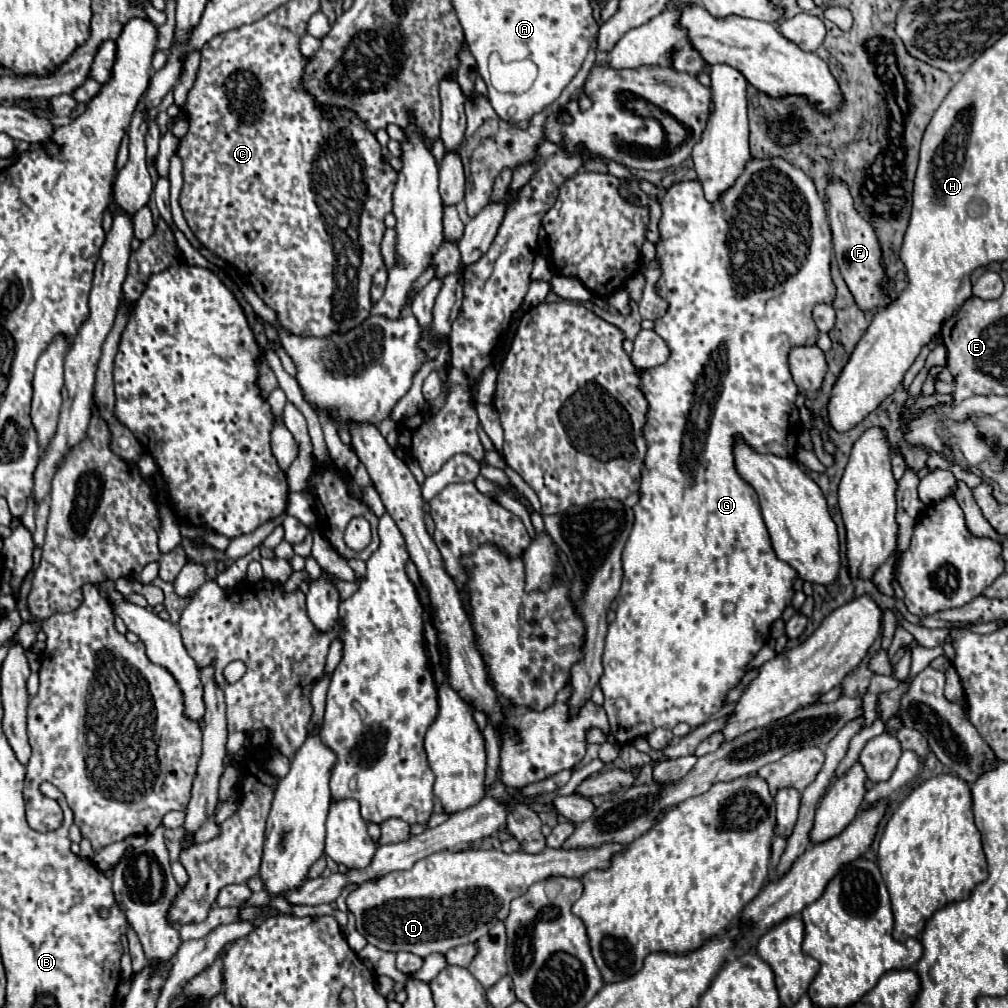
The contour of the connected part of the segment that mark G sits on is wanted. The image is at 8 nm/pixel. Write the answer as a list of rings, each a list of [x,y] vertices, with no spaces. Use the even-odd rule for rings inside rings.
[[[751,157],[743,173],[733,183],[733,187],[729,187],[717,201],[705,199],[699,179],[673,183],[661,199],[661,211],[663,211],[659,219],[661,241],[657,243],[657,261],[659,261],[661,277],[655,283],[655,291],[669,303],[669,307],[663,317],[655,319],[655,333],[667,343],[671,355],[663,365],[641,371],[641,393],[649,403],[647,423],[643,425],[643,431],[641,431],[647,443],[647,453],[641,469],[639,501],[633,507],[633,513],[635,513],[633,531],[623,549],[623,583],[617,595],[617,611],[615,611],[617,617],[609,625],[609,631],[605,637],[603,677],[599,681],[605,695],[603,707],[611,723],[611,735],[615,737],[617,743],[633,741],[635,737],[645,737],[651,733],[651,729],[657,729],[657,727],[673,729],[677,723],[689,723],[697,727],[705,723],[711,715],[715,715],[723,707],[723,701],[729,689],[733,689],[741,681],[747,663],[767,643],[771,623],[781,617],[783,609],[793,599],[793,583],[797,573],[795,569],[791,569],[791,565],[775,557],[767,527],[761,517],[759,499],[755,495],[755,489],[735,469],[733,449],[737,439],[741,439],[757,453],[771,453],[771,455],[789,457],[789,459],[795,457],[797,435],[801,427],[799,409],[795,405],[795,397],[799,389],[791,377],[787,357],[789,357],[789,351],[795,347],[817,345],[819,329],[813,319],[813,307],[819,303],[833,303],[835,299],[835,285],[829,273],[831,249],[833,249],[831,227],[827,221],[825,203],[821,201],[813,179],[805,175],[799,167],[787,163],[783,157],[769,157],[769,159]]]

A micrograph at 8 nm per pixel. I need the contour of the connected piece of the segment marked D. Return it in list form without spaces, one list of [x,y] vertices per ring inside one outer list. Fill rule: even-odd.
[[[601,845],[599,849],[573,849],[573,851],[545,849],[539,855],[529,855],[523,851],[507,855],[501,849],[439,851],[425,859],[419,859],[407,871],[395,871],[373,881],[365,881],[347,895],[345,903],[347,909],[355,915],[357,931],[367,939],[367,943],[379,947],[381,951],[391,951],[391,953],[409,951],[423,959],[431,953],[445,955],[447,949],[475,943],[491,929],[491,925],[503,921],[509,913],[511,899],[519,897],[519,893],[525,893],[533,883],[555,875],[581,877],[591,869],[605,869],[611,861],[611,853],[615,853],[615,849],[621,847],[623,845]]]

